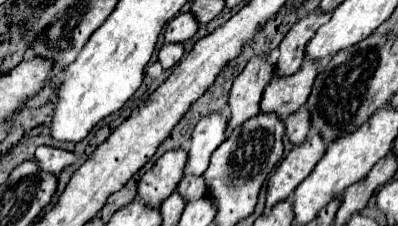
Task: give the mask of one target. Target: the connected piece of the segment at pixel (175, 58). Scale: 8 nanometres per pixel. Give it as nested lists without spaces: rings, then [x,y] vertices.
[[[164,44],[158,52],[158,62],[162,64],[164,70],[170,70],[180,62],[182,54],[184,54],[182,44]]]

